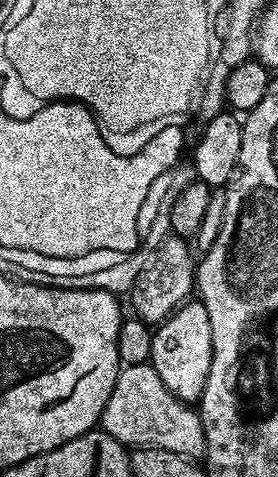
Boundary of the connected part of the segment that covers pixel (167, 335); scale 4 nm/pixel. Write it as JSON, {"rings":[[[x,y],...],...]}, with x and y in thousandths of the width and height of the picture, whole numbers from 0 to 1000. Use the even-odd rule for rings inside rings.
{"rings":[[[680,629],[615,658],[601,671],[558,686],[547,702],[547,746],[540,763],[583,788],[583,805],[626,822],[640,839],[680,847],[716,845],[741,813],[741,788],[755,780],[763,753],[763,690],[755,662],[734,635]]]}

